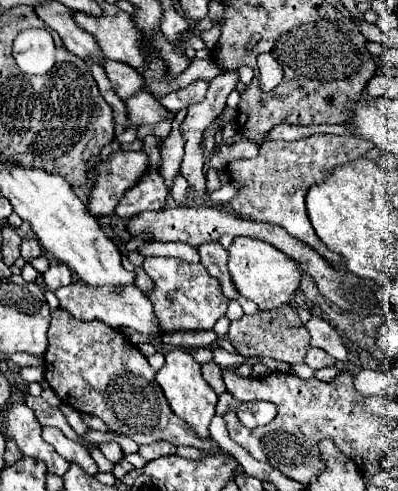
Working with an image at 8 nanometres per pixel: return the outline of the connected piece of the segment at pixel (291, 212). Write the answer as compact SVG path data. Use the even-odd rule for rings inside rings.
M315 134L303 140L295 142L271 142L265 140L259 144L259 154L249 160L233 160L227 164L227 172L231 182L239 186L237 196L229 202L231 208L255 222L269 222L283 226L287 234L293 234L293 238L301 240L303 244L311 246L315 252L319 252L327 262L333 266L341 266L339 254L331 252L317 236L311 226L307 208L305 208L305 196L313 184L319 184L329 178L329 174L351 160L357 160L373 146L365 140L359 140L355 136L331 136L331 134Z

